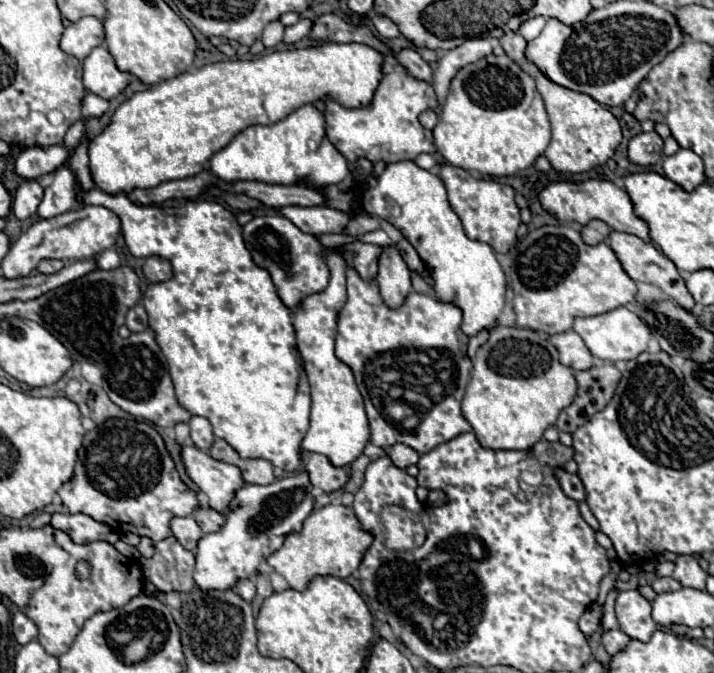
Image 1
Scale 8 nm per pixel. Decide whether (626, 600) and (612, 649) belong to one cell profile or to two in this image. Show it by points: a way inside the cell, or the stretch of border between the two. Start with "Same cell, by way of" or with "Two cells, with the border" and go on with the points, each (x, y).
Two cells, with the border (619, 628), (621, 631), (624, 631), (627, 635), (629, 635), (629, 637), (632, 640)

